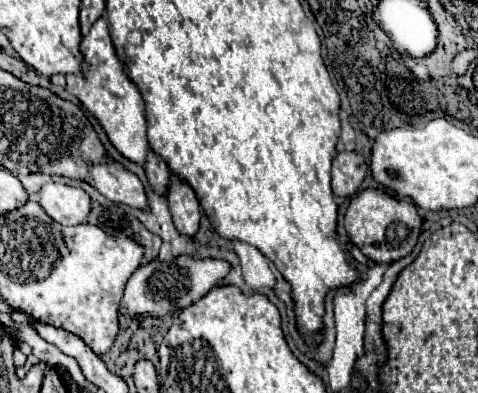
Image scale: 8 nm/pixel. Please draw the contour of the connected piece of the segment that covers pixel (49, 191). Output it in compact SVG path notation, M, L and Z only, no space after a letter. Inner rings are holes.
M43 184L39 192L39 204L55 222L63 226L81 224L89 216L89 194L67 184Z

